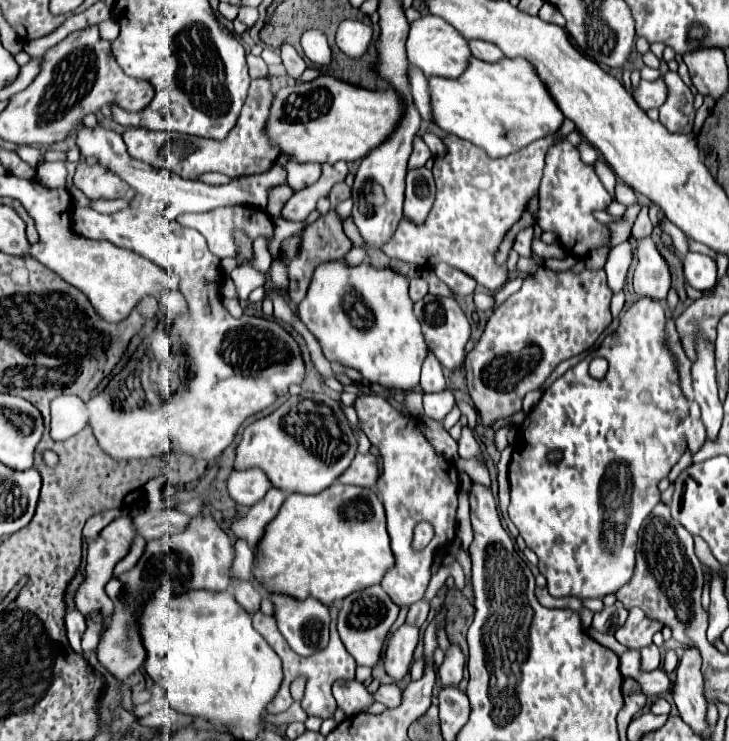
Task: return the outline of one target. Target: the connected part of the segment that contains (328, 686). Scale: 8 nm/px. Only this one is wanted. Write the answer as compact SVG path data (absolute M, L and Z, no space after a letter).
M332 604L330 606L330 616L332 616L332 624L330 624L330 644L326 650L320 650L308 658L302 658L298 656L290 646L288 642L284 640L284 636L280 634L278 626L276 626L276 620L274 616L266 616L262 612L256 612L252 616L254 620L254 628L264 636L264 640L276 650L276 654L282 658L282 664L284 664L284 682L280 686L280 692L274 696L274 700L268 704L268 714L280 714L284 710L290 708L292 704L292 698L290 698L290 684L296 676L306 676L308 678L308 684L306 684L306 692L304 692L304 698L302 698L302 708L306 710L308 716L320 716L320 718L332 718L334 710L336 710L336 700L332 698L332 684L336 680L352 680L354 678L354 670L356 670L356 660L346 652L344 644L340 642L340 636L338 636L338 630L336 630L336 616L338 616L338 604Z

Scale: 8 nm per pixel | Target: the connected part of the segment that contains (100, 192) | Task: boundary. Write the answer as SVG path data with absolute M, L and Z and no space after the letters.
M80 162L76 166L74 174L74 186L80 188L90 200L134 200L136 190L128 186L118 174L112 170L106 170L102 164L88 166L86 162Z

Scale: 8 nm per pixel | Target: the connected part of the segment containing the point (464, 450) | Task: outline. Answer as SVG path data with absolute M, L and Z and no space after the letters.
M468 426L462 428L462 436L460 436L460 440L458 440L458 454L460 454L460 458L482 456L482 454L480 454L480 448L478 448L478 442L474 440L474 434L470 432Z

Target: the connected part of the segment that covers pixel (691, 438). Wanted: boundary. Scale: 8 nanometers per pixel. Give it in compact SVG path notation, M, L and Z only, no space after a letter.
M695 401L691 403L690 420L692 420L692 424L690 424L688 432L686 432L686 442L688 442L688 448L692 452L696 452L706 440L706 429L702 424L700 408Z

